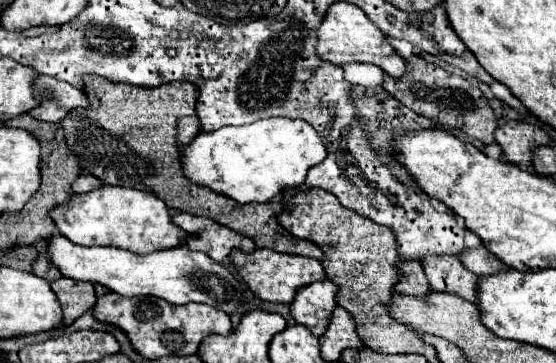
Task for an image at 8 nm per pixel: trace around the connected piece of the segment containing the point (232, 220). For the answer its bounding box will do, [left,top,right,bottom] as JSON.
[61,76,323,260]

